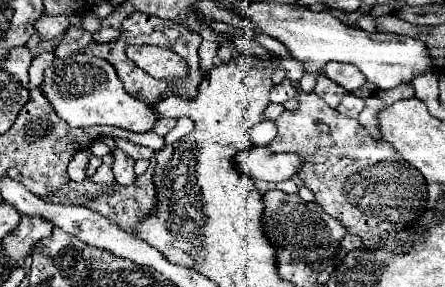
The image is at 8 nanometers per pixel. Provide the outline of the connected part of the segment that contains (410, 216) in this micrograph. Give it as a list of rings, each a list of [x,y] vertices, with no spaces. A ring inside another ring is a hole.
[[[314,92],[298,96],[298,110],[290,112],[284,110],[282,116],[276,120],[278,136],[270,142],[272,152],[292,152],[302,158],[302,166],[298,168],[298,178],[314,192],[316,202],[334,218],[338,218],[350,234],[362,238],[366,248],[378,248],[382,236],[386,232],[400,232],[406,230],[412,222],[416,222],[426,208],[426,180],[424,176],[410,164],[402,160],[402,156],[384,140],[372,138],[358,120],[346,118],[334,108],[330,108],[320,96]]]

